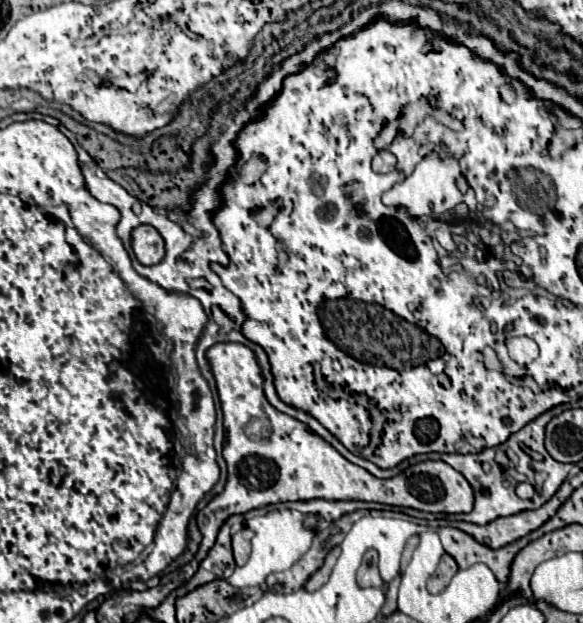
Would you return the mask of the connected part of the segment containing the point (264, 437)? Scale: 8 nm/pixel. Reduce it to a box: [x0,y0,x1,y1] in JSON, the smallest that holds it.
[158,342,474,604]

